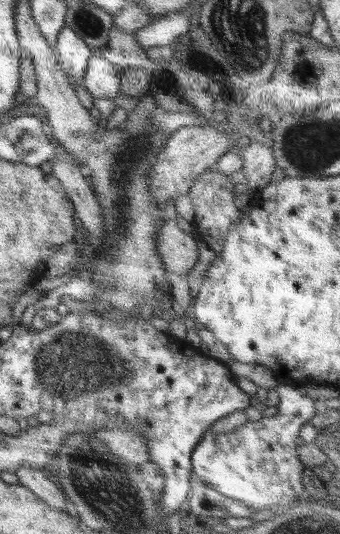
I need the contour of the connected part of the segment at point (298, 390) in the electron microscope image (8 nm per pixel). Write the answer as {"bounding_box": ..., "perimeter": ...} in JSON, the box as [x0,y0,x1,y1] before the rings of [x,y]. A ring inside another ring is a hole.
{"bounding_box":[191,382,319,512],"perimeter":[[[280,382],[276,389],[280,397],[276,414],[257,421],[248,420],[231,432],[216,434],[208,429],[191,455],[193,472],[202,482],[210,485],[221,495],[244,503],[254,512],[278,507],[287,509],[304,491],[302,473],[305,467],[298,459],[297,442],[300,428],[310,421],[319,409],[316,402],[308,397],[306,388],[299,384]]]}

